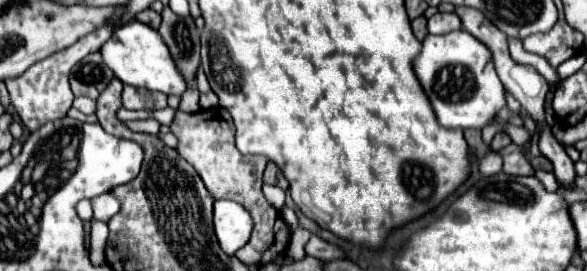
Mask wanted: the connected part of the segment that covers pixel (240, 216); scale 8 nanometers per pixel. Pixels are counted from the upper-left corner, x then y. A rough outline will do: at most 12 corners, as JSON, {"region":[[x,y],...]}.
{"region":[[215,201],[219,245],[233,255],[249,241],[251,215],[243,205]]}

